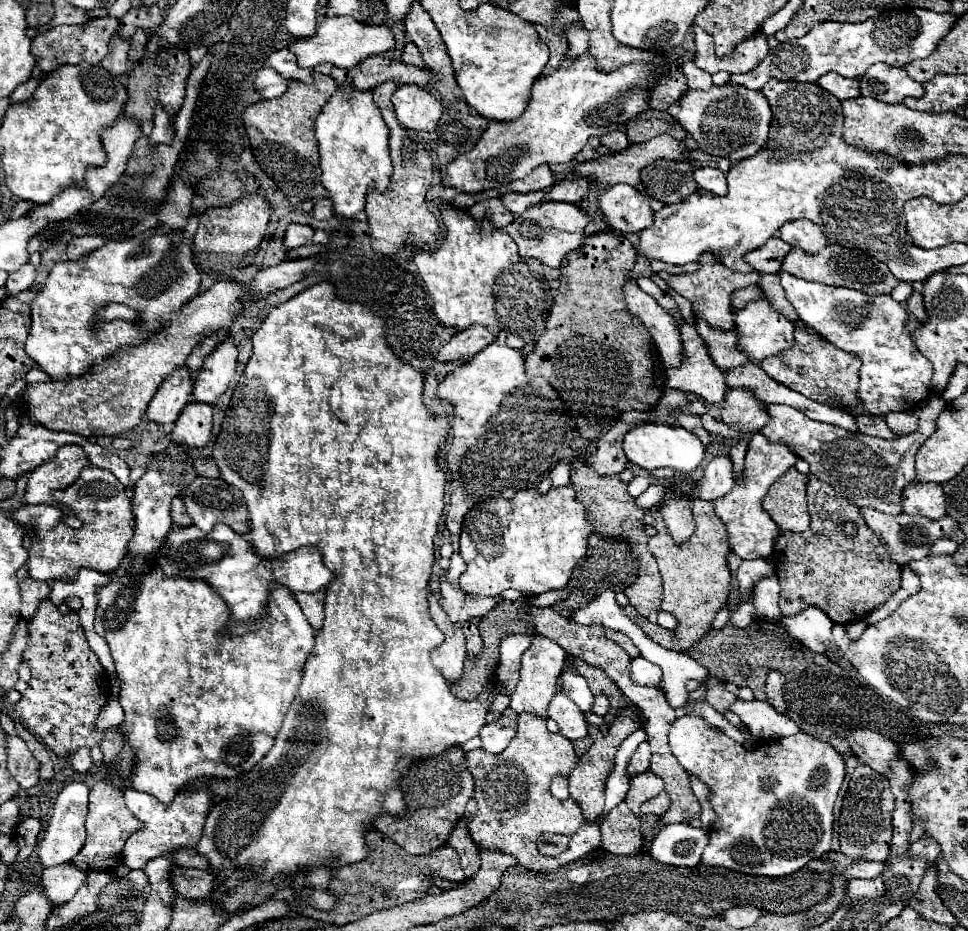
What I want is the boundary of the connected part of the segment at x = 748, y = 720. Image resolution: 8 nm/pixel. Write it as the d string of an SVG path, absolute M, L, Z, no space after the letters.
M737 700L733 704L731 712L735 712L741 718L741 722L747 726L747 730L757 738L775 738L775 740L779 740L779 738L793 736L793 734L801 732L801 728L793 720L779 714L767 702Z

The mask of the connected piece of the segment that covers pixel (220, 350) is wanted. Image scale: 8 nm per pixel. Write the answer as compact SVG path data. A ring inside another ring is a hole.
M225 338L203 362L203 370L197 376L193 388L195 400L215 404L217 398L229 388L235 376L235 364L237 364L237 350L233 342Z

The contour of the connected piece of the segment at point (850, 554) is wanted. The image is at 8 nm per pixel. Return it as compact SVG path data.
M813 474L807 486L807 506L811 528L801 534L781 532L775 542L773 560L781 584L781 616L817 606L835 624L865 620L901 588L901 566L889 558L885 546L867 528L859 508Z

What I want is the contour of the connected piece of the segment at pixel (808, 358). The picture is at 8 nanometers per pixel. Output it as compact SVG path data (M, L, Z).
M795 330L795 344L789 350L781 350L781 354L773 354L761 362L761 368L775 382L801 392L803 396L823 402L833 408L857 406L857 382L861 358L857 354L849 354L845 350L837 350L831 342L821 340L803 330Z

